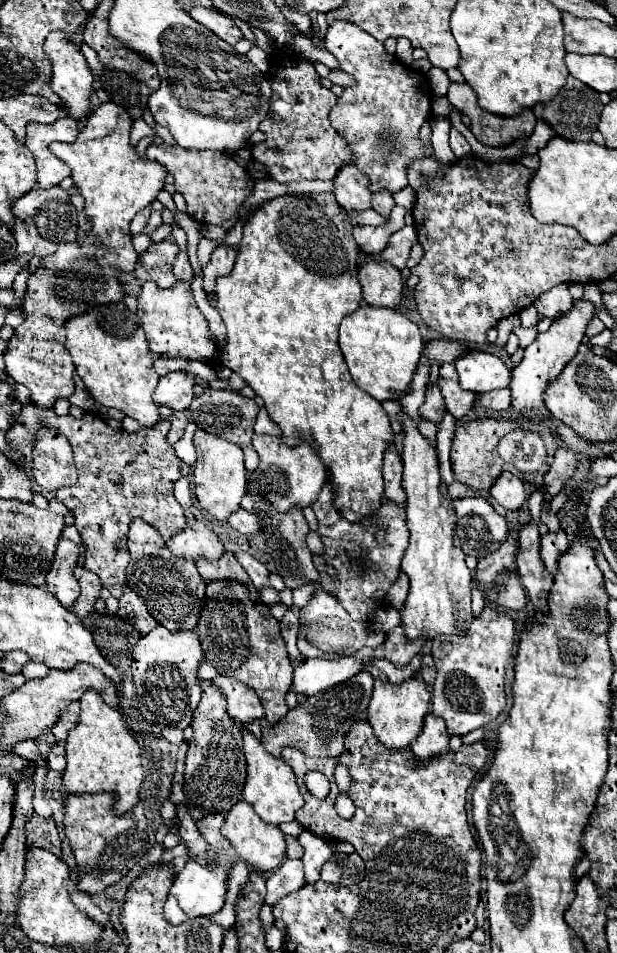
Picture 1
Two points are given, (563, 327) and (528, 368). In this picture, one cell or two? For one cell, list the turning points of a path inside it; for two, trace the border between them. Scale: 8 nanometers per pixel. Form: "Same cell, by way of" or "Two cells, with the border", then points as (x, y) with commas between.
Same cell, by way of (558, 343), (539, 356)

